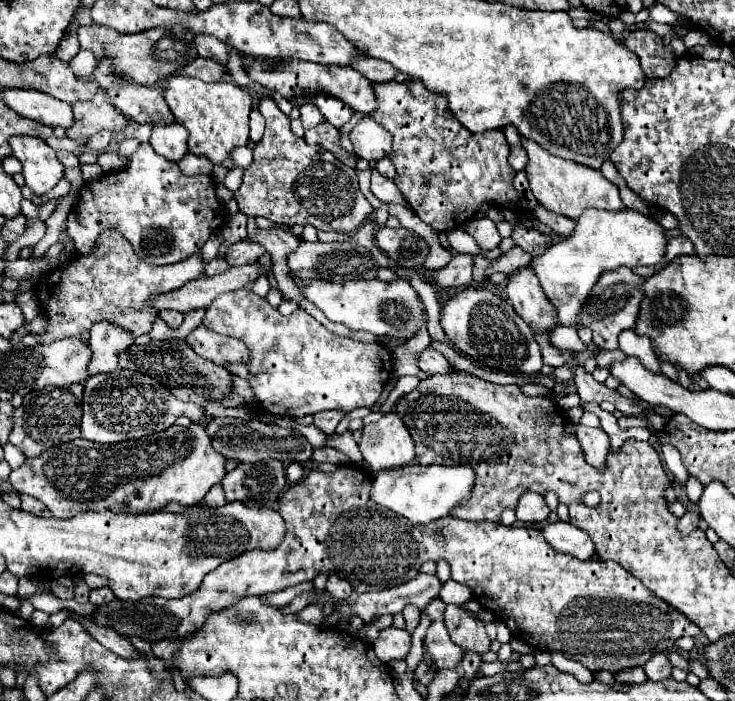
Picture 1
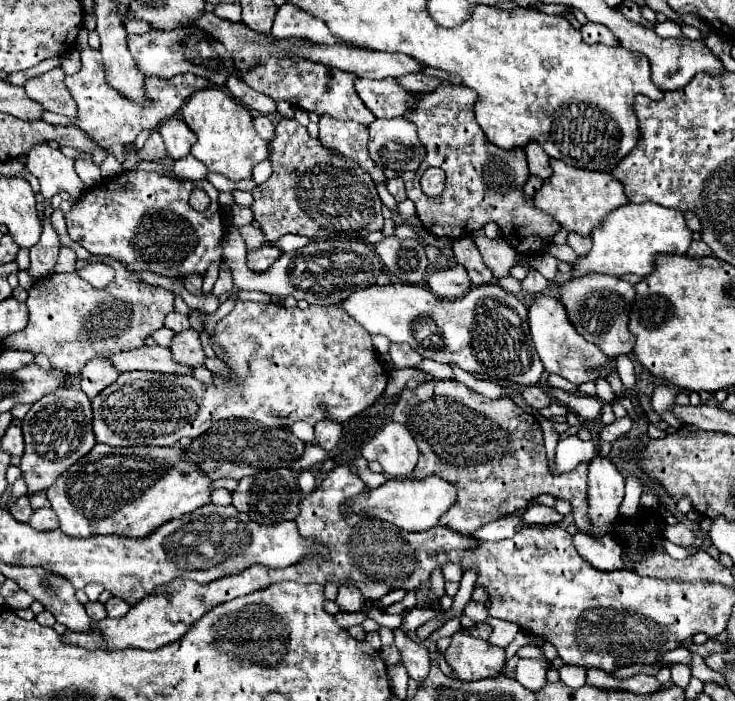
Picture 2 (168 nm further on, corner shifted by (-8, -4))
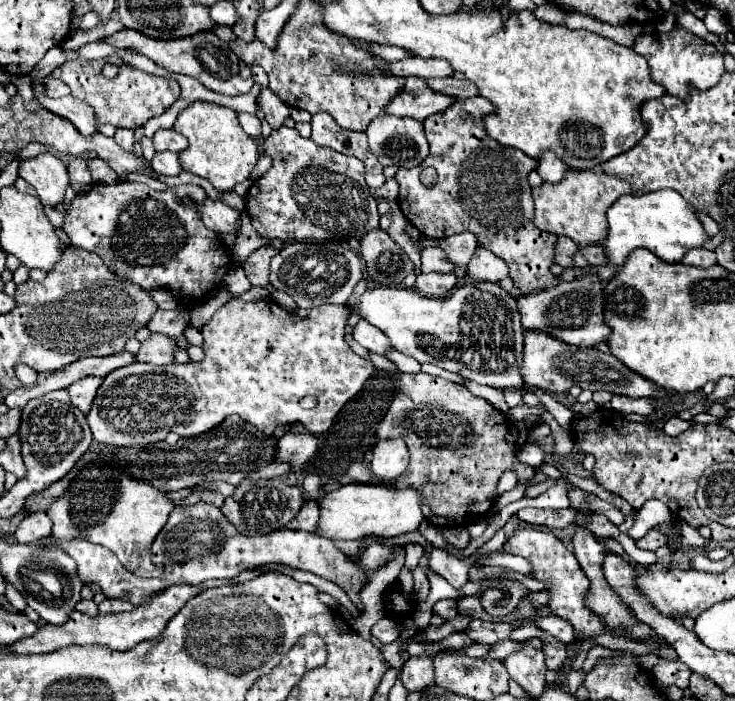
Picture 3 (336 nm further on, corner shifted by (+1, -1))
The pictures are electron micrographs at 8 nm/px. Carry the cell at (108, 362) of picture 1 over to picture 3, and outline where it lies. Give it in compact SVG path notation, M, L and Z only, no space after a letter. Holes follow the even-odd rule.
M84 377L76 383L72 383L68 387L68 393L70 393L70 399L72 403L82 411L82 413L88 413L90 405L92 405L92 399L96 395L96 389L102 385L102 377Z

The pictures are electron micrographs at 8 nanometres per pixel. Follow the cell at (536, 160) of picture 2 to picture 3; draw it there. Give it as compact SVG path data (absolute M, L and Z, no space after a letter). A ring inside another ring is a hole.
M546 151L546 153L540 155L536 171L538 171L538 175L540 175L546 183L558 183L558 181L564 177L566 165L564 165L552 151Z

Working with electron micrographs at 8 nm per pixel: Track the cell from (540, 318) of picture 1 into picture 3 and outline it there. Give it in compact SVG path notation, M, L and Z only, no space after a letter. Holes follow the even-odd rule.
M528 331L524 333L524 363L522 363L524 383L538 387L548 393L566 393L572 385L590 391L610 391L628 397L664 397L662 389L656 389L642 375L630 371L618 357L606 355L600 349L568 345L544 331Z

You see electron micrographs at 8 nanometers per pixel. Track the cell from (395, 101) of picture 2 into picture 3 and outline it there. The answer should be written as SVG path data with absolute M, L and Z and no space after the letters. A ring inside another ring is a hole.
M406 77L404 89L394 95L394 99L390 99L390 103L384 107L384 113L424 121L428 115L444 111L450 103L454 103L452 97L428 89L424 79Z

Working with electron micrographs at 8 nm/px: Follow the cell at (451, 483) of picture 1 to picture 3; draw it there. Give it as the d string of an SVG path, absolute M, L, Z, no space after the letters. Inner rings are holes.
M348 483L340 489L326 493L320 501L320 523L316 533L328 539L362 539L364 535L398 537L416 531L424 521L422 493L416 489L394 489L392 485L360 485Z

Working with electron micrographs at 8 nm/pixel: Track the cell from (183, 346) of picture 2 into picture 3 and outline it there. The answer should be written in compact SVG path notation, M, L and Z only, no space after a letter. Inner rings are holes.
M152 333L152 337L142 343L140 351L136 353L136 359L142 363L152 363L152 365L170 365L174 361L176 349L178 345L174 339L162 333Z

